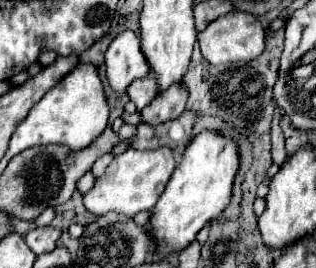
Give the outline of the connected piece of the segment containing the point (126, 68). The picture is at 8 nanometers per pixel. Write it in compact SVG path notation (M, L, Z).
M126 29L120 31L106 51L106 77L114 91L126 91L136 79L152 75L150 63L140 49L140 37Z

